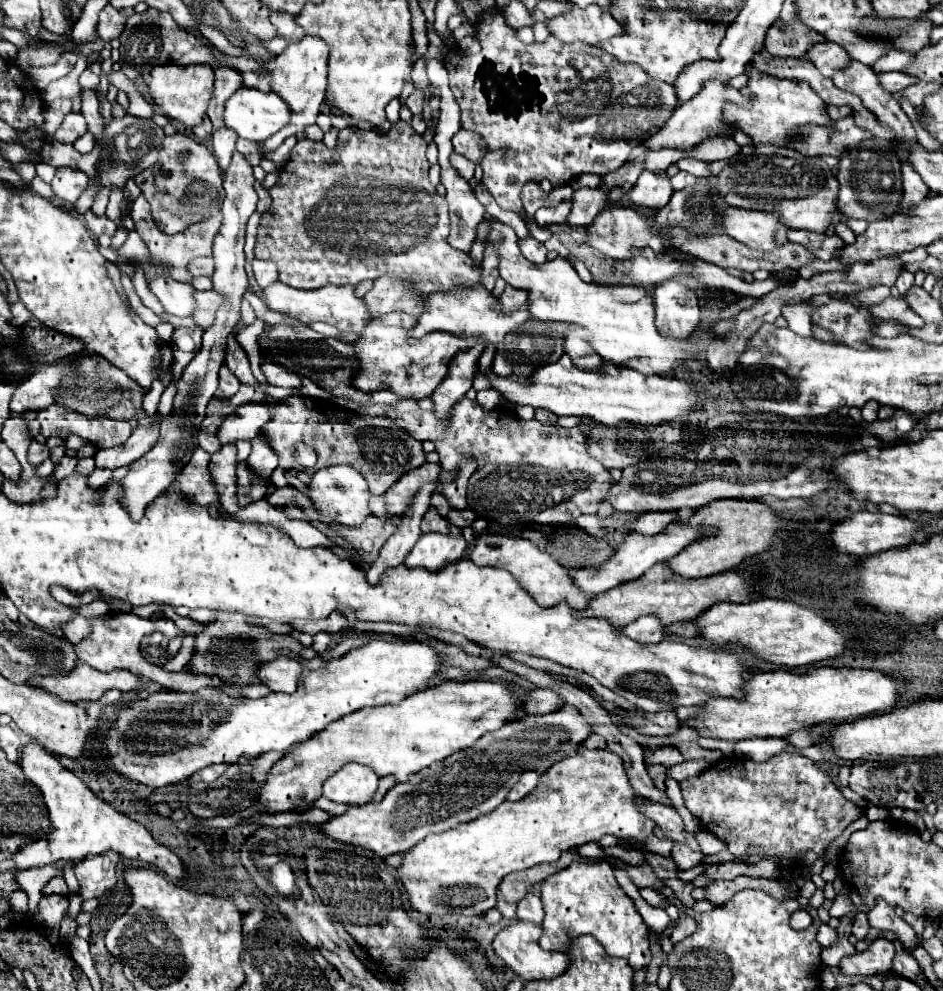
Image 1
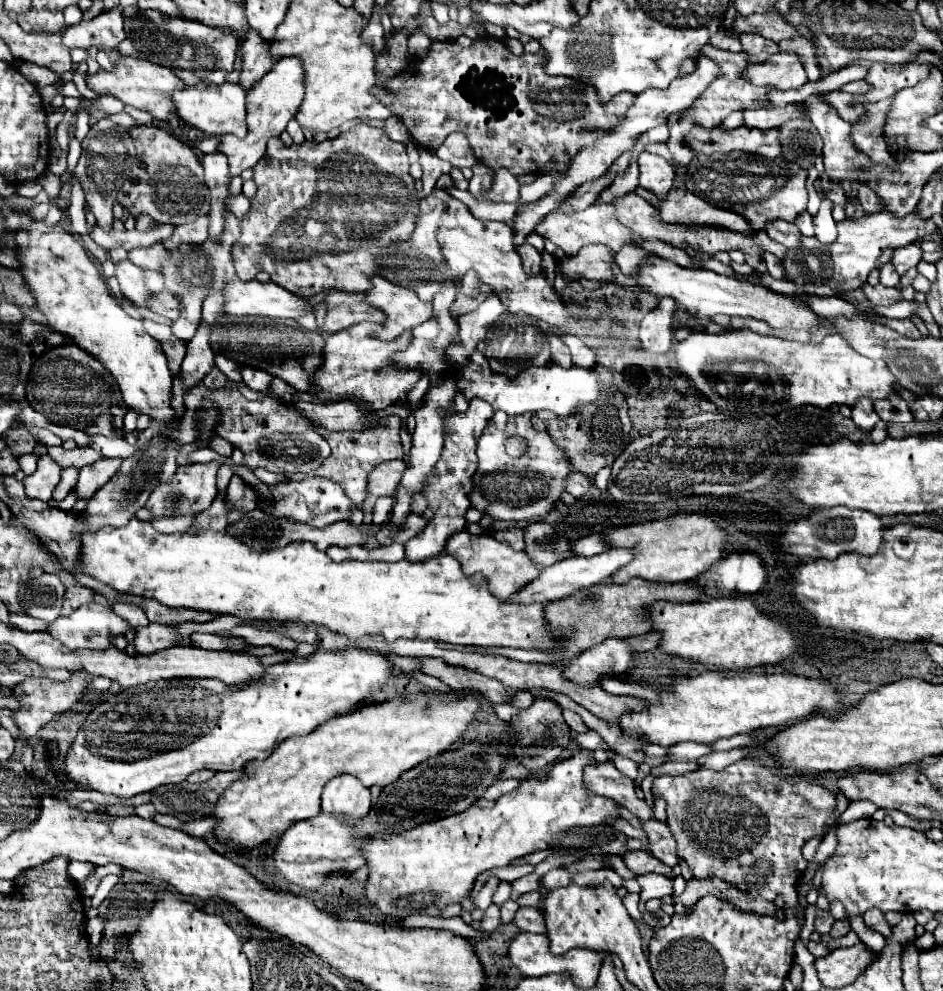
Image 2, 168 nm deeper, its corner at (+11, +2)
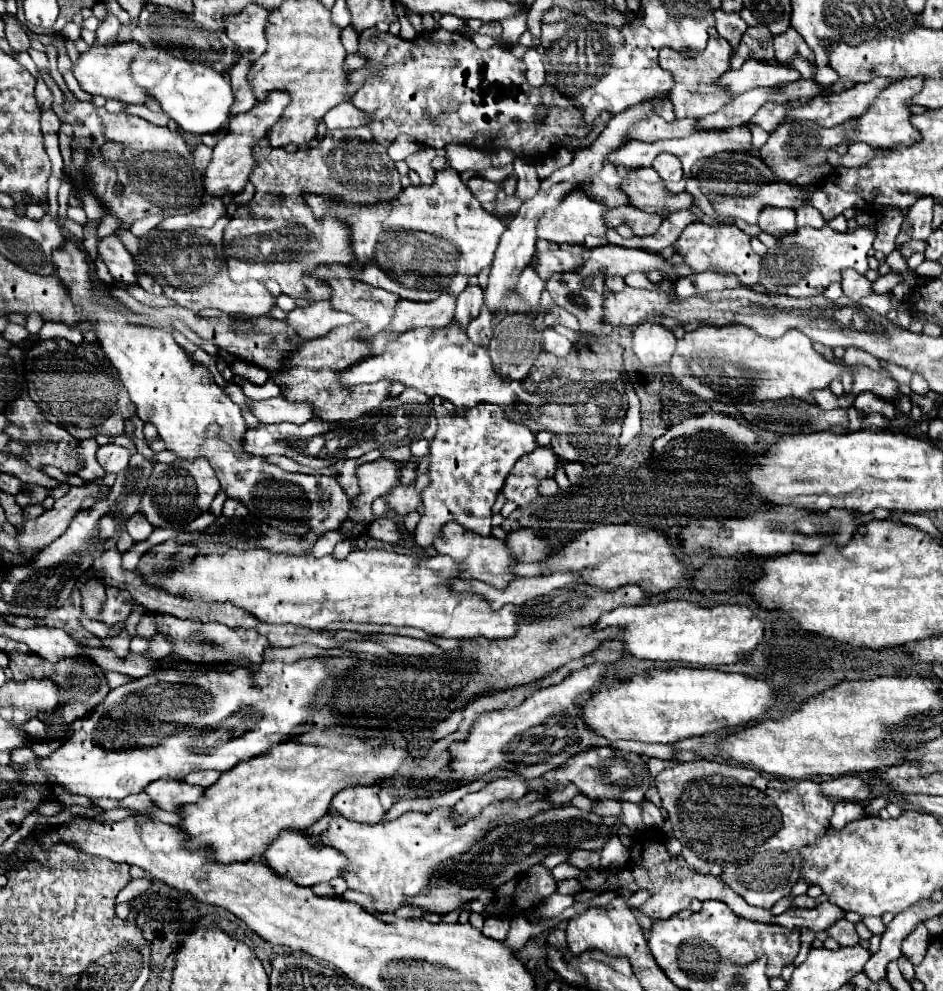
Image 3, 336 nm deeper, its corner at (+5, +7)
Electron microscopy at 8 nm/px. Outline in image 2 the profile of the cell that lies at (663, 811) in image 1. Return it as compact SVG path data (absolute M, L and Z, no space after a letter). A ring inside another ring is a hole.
M603 761L603 763L593 763L585 767L585 787L591 793L609 797L617 801L619 805L627 807L633 815L637 815L641 821L653 819L653 811L645 801L641 801L635 795L633 781L617 771L613 761Z

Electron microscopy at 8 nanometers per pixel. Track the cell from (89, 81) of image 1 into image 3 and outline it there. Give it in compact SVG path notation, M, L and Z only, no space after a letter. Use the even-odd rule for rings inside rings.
M123 42L123 44L113 44L113 46L99 46L91 48L89 52L83 52L77 66L73 66L73 74L79 80L79 86L89 92L89 94L99 94L105 98L117 98L121 102L129 104L145 104L151 96L145 92L145 88L137 86L131 80L131 64L133 58L143 52L143 44L139 42Z

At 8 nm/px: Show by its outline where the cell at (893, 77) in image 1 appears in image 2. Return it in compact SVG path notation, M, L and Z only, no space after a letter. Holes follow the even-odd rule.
M851 81L847 85L843 85L839 91L845 91L845 93L851 93L851 95L859 95L859 93L867 93L871 87L865 83L865 81Z

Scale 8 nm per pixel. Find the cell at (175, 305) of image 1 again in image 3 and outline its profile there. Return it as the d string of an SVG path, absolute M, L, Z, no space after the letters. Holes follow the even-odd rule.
M117 236L101 238L99 242L99 256L107 264L111 276L127 286L137 284L137 268L133 262L133 256L127 252L127 248L121 244Z

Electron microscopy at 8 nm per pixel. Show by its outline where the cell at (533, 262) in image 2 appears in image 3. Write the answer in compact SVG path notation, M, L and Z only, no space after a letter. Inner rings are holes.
M531 262L525 270L523 270L523 276L519 278L519 288L517 288L517 294L521 294L529 306L535 306L541 298L541 292L545 288L545 282L537 276L537 264Z

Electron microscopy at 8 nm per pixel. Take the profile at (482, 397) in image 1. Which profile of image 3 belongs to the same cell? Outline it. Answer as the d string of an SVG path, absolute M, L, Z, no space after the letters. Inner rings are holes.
M439 404L439 406L435 406L435 418L437 418L439 428L437 428L435 438L431 440L431 446L429 446L429 452L431 452L429 460L431 462L429 462L429 472L427 472L431 482L421 492L425 514L421 516L421 520L415 528L415 542L421 548L433 546L433 540L441 534L441 528L451 520L461 524L463 528L467 528L471 532L477 532L481 536L489 536L491 534L491 506L493 506L493 502L503 486L507 472L513 468L517 458L533 452L539 446L535 432L531 432L523 424L507 420L503 416L503 410L495 404L477 404L475 408L469 408L461 414L447 408L445 404Z

